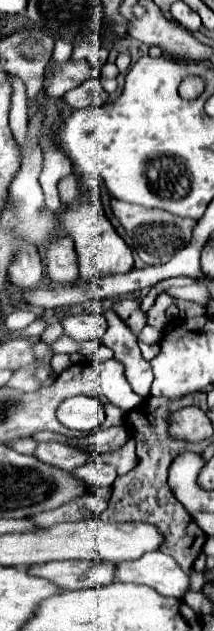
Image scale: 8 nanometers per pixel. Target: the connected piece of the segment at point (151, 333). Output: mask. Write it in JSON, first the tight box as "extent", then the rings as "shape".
{"extent":[137,325,161,343],"shape":[[[147,325],[147,327],[143,327],[143,331],[137,335],[137,339],[139,339],[139,343],[153,343],[153,339],[161,339],[161,331],[155,329],[155,327],[151,327],[151,325]]]}

